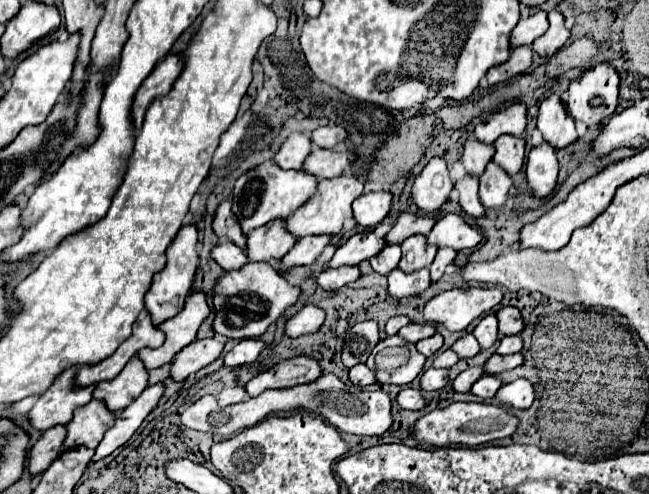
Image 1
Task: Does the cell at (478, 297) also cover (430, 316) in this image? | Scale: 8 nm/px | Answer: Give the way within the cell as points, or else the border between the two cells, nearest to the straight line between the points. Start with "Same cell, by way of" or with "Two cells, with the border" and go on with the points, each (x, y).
Same cell, by way of (454, 305)

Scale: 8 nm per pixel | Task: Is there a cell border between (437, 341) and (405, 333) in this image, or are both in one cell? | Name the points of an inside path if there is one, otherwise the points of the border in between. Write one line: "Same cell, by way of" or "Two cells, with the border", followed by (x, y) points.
Two cells, with the border (415, 344), (421, 341), (421, 339), (426, 339), (427, 337), (434, 335), (436, 332)

